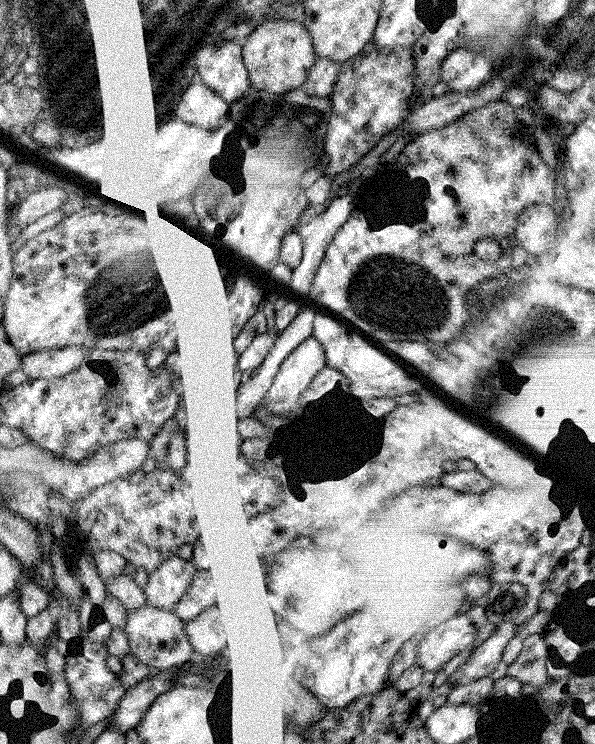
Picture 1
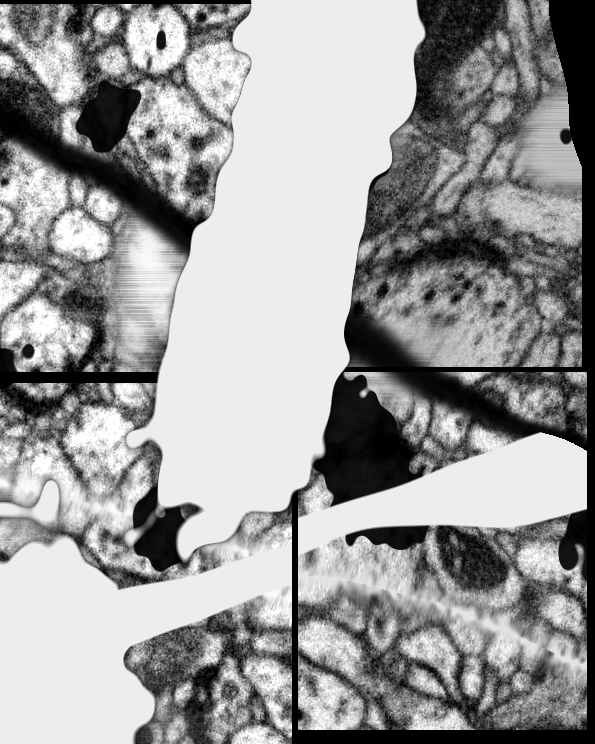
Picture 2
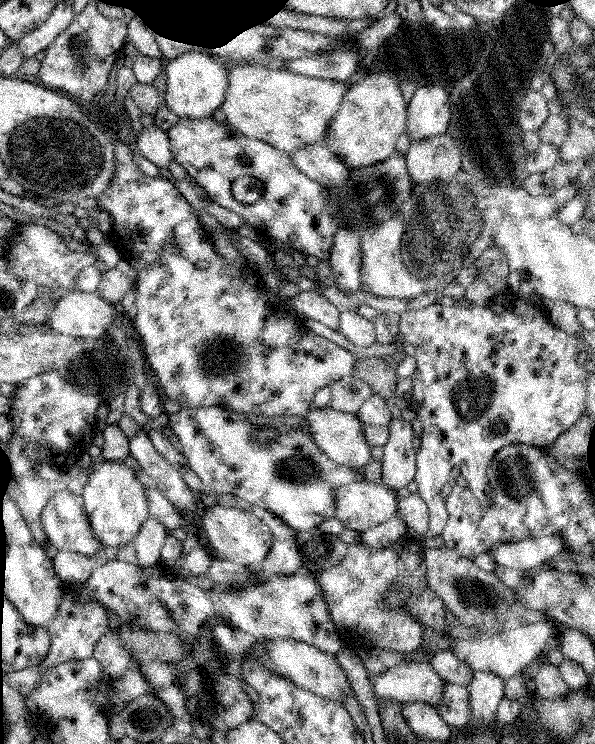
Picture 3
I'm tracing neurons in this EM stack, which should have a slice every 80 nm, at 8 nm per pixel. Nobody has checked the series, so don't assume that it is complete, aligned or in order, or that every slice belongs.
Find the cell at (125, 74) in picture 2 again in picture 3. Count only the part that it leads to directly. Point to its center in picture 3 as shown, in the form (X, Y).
(148, 98)

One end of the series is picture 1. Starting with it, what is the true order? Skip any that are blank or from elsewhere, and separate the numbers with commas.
1, 3, 2

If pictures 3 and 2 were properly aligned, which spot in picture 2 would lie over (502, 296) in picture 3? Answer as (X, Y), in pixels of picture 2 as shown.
(443, 247)

